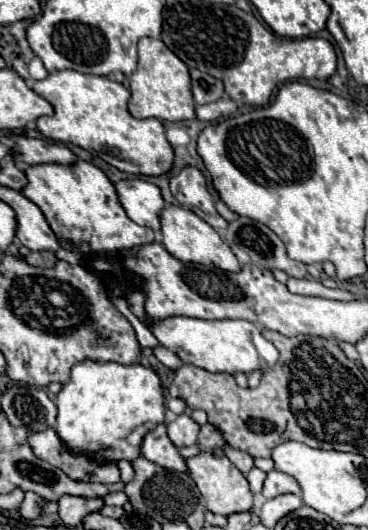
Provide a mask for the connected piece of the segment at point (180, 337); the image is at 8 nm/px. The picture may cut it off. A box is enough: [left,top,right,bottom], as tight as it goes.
[150,316,278,372]

